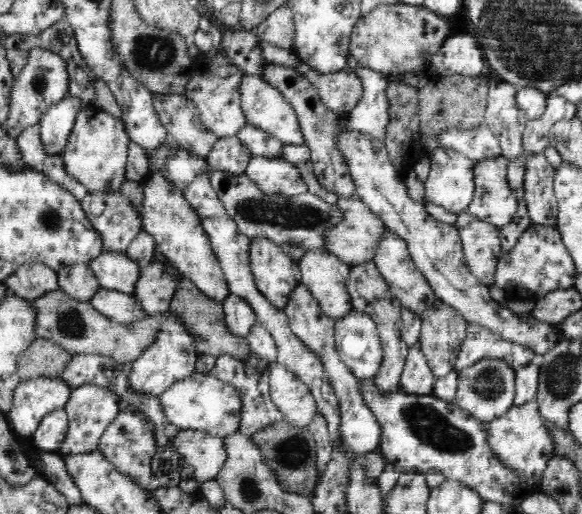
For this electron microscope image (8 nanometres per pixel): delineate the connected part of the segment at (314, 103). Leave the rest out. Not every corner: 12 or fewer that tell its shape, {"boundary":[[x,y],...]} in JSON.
{"boundary":[[262,61],[300,125],[319,186],[339,205],[356,195],[333,131],[346,120],[321,104],[307,79]]}

